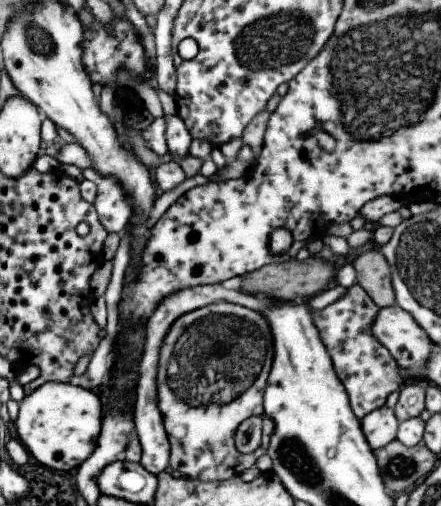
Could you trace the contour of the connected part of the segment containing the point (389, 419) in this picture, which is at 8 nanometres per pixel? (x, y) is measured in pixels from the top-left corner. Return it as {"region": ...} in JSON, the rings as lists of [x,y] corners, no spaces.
{"region":[[[383,405],[381,408],[370,412],[361,421],[364,436],[373,450],[384,448],[390,442],[397,439],[399,421],[396,419],[395,411],[388,406]]]}

